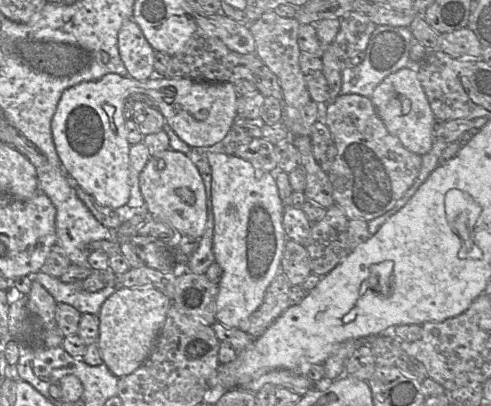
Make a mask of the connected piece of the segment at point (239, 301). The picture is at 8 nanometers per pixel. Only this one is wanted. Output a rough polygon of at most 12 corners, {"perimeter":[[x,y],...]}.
{"perimeter":[[209,154],[216,320],[240,329],[281,270],[276,173]]}

